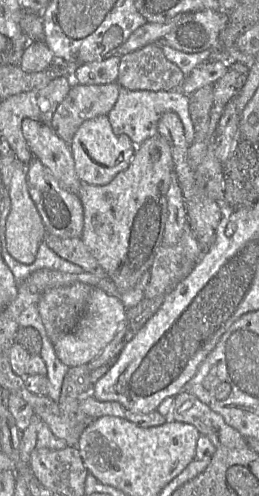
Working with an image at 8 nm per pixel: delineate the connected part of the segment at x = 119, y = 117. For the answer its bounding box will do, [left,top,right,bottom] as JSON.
[107,86,195,146]

